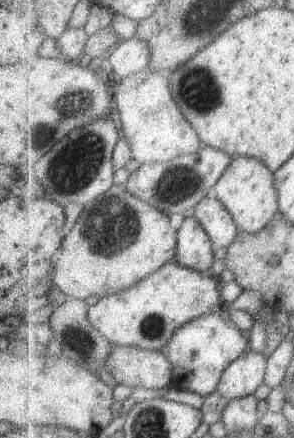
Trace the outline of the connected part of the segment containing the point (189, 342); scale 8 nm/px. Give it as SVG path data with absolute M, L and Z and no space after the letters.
M218 311L191 321L175 333L167 347L167 354L175 367L173 386L180 390L197 392L206 398L219 389L225 371L243 353L250 350L250 345L249 333L232 320L227 321Z

